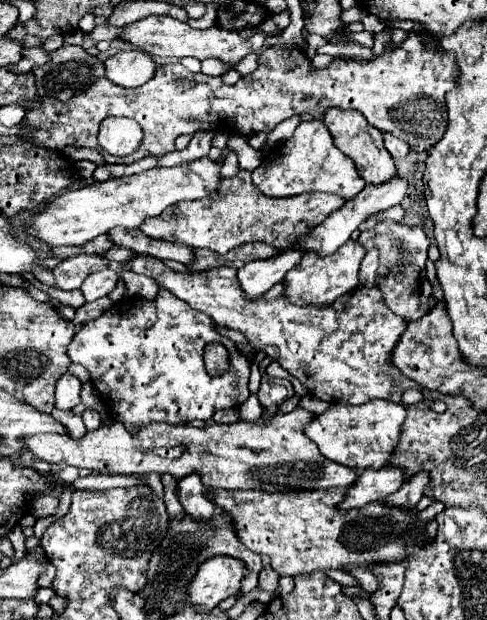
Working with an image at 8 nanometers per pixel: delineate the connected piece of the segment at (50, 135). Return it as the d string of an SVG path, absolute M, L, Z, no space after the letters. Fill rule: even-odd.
M411 33L409 39L407 39L403 45L399 45L395 51L391 51L391 53L383 53L383 55L379 55L379 57L373 57L371 61L353 61L353 59L335 57L335 59L333 59L327 67L323 67L323 69L313 67L311 61L307 59L307 55L303 55L303 51L301 51L299 47L295 47L295 45L273 45L273 47L269 47L269 49L265 49L265 51L261 53L261 57L259 57L259 61L257 61L257 69L255 69L253 73L241 77L235 85L225 85L225 83L221 81L221 77L209 77L209 75L203 75L203 73L189 73L181 63L169 63L169 65L161 65L161 67L157 67L157 69L155 69L155 77L149 79L145 85L135 87L135 89L117 87L117 85L113 85L111 81L107 81L105 77L99 77L99 79L95 79L85 91L73 95L73 97L71 97L69 101L65 101L65 103L59 101L59 99L53 99L53 97L45 97L45 99L33 101L33 103L27 107L27 115L25 115L23 123L21 123L25 129L19 133L19 137L21 137L21 139L31 137L33 145L39 145L39 147L45 147L45 149L51 149L51 151L63 151L65 147L91 147L91 149L99 149L99 151L103 153L103 157L105 157L107 163L131 165L131 163L137 163L137 161L145 159L145 157L149 157L149 155L163 157L165 153L175 151L175 139L177 139L179 135L183 135L183 133L197 133L199 129L201 129L201 131L203 131L203 129L205 129L205 131L211 131L211 129L213 129L213 131L219 131L219 127L221 127L221 131L227 131L227 133L231 131L231 133L233 133L233 129L235 129L235 133L241 133L241 135L245 133L247 137L251 137L251 135L255 135L255 133L259 133L259 131L265 131L265 133L273 131L277 123L281 123L281 121L285 121L285 119L289 119L289 117L293 117L293 115L309 113L309 115L313 115L313 119L323 119L323 115L325 115L327 109L337 107L337 109L355 109L355 111L363 113L365 119L367 119L373 127L377 127L377 129L383 131L383 133L389 133L389 135L395 135L395 137L399 137L399 139L405 139L413 151L429 151L429 149L443 137L443 133L445 133L445 129L447 129L447 105L445 105L445 93L447 93L449 89L455 87L455 77L457 77L455 55L453 55L451 51L447 53L447 51L443 51L443 49L429 51L427 47L423 47L423 43L421 43L421 39L419 39L417 33ZM107 117L129 117L129 119L135 119L135 121L141 125L141 129L143 129L143 139L141 139L141 147L139 147L135 153L125 155L125 157L115 157L115 155L109 155L109 153L99 145L99 141L97 141L99 125L101 125L101 121L107 119Z

